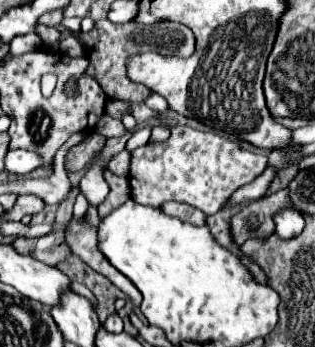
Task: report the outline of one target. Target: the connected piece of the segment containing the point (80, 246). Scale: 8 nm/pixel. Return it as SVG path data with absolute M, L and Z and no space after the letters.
M85 215L79 219L69 219L67 229L65 229L65 241L69 245L69 249L79 255L91 269L95 269L97 273L105 275L113 285L117 285L125 295L131 297L133 305L141 305L141 297L139 291L135 289L135 285L131 281L127 281L127 277L123 277L97 249L97 227L85 223L83 219L87 219Z

